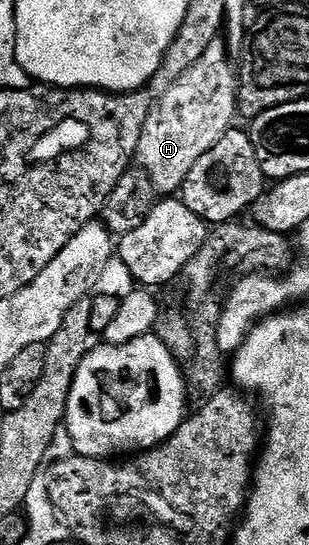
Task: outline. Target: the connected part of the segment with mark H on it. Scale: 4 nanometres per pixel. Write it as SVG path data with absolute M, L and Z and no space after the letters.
M225 39L214 40L212 46L208 46L208 50L200 54L200 62L196 62L187 72L180 74L148 114L144 130L140 134L136 164L154 183L159 193L177 193L184 178L188 178L188 170L192 170L192 166L196 166L196 162L200 162L200 158L208 154L208 150L212 150L212 146L216 146L216 142L220 142L220 138L224 138L224 134L230 131L235 123L240 76L236 71L235 61L234 64L232 61L234 60L226 47Z

